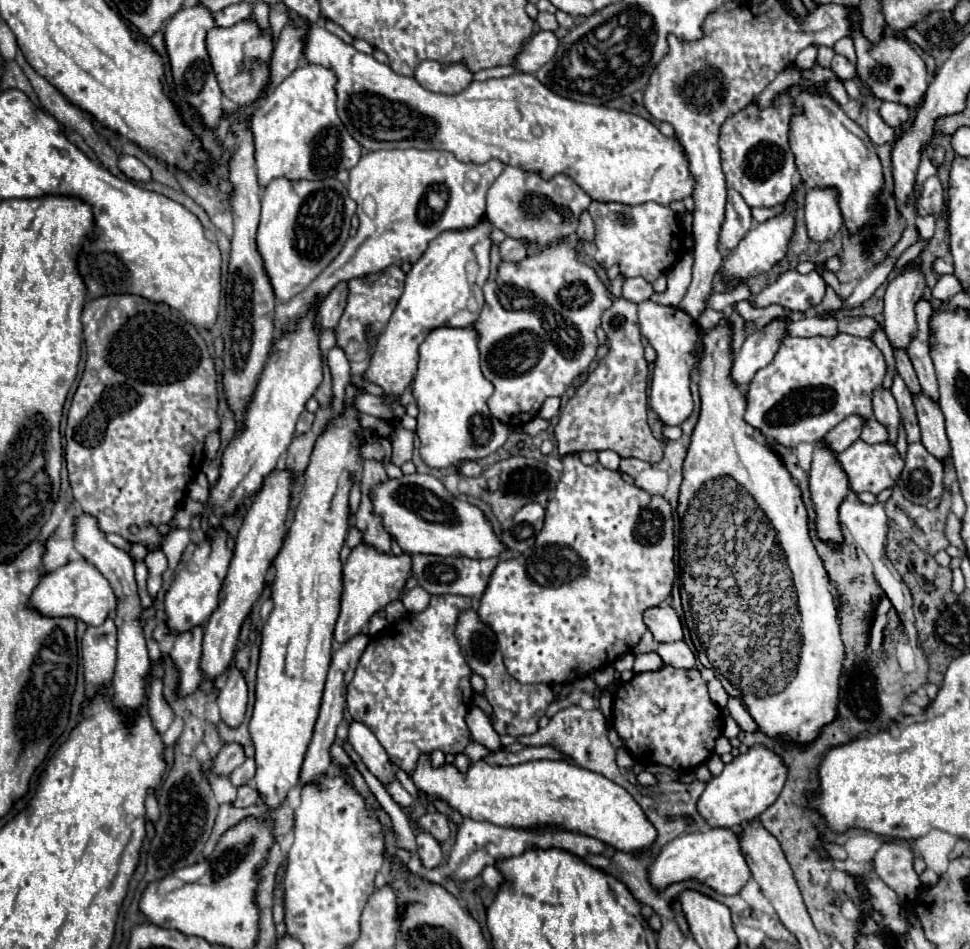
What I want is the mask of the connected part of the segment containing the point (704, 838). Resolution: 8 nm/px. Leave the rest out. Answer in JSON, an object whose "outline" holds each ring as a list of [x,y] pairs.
{"outline":[[[712,828],[708,832],[680,834],[672,842],[664,844],[656,860],[648,866],[650,886],[658,892],[664,892],[676,882],[696,880],[704,886],[710,886],[718,894],[730,896],[738,894],[750,878],[752,874],[748,872],[748,864],[740,860],[740,852],[736,852],[736,836],[732,836],[730,828]]]}

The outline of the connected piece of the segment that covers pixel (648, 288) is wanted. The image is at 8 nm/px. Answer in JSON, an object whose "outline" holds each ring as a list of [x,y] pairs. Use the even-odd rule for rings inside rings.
{"outline":[[[640,276],[636,278],[626,278],[622,284],[622,298],[638,304],[646,298],[652,296],[652,284],[646,280],[640,280]]]}

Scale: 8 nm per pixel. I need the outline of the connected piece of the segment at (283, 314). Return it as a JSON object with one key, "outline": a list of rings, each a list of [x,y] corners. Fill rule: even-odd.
{"outline":[[[408,148],[408,150],[376,150],[364,154],[360,162],[350,170],[348,182],[348,194],[358,204],[356,210],[360,218],[358,232],[354,238],[346,240],[336,260],[332,260],[332,264],[304,292],[294,296],[288,304],[276,304],[274,340],[294,332],[298,322],[304,316],[308,316],[310,310],[316,310],[336,284],[372,272],[380,272],[390,264],[396,266],[402,266],[404,262],[414,264],[428,248],[428,242],[434,240],[438,234],[446,230],[466,230],[476,226],[484,218],[486,210],[484,196],[492,186],[492,180],[496,180],[496,176],[500,176],[502,170],[504,164],[500,164],[500,160],[490,160],[488,164],[480,166],[464,164],[456,160],[450,152],[442,150]],[[432,184],[446,186],[448,200],[442,212],[434,212],[426,202],[426,194]],[[362,206],[363,208],[365,206],[367,211],[368,208],[372,210],[371,216],[375,217],[376,214],[376,218],[368,218],[362,212]]]}

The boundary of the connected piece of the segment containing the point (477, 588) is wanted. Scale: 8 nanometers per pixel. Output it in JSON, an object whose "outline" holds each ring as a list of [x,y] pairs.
{"outline":[[[416,554],[412,556],[412,576],[428,594],[460,594],[468,598],[480,598],[486,590],[492,570],[496,568],[498,558],[474,560],[466,556],[434,556],[434,554]]]}

